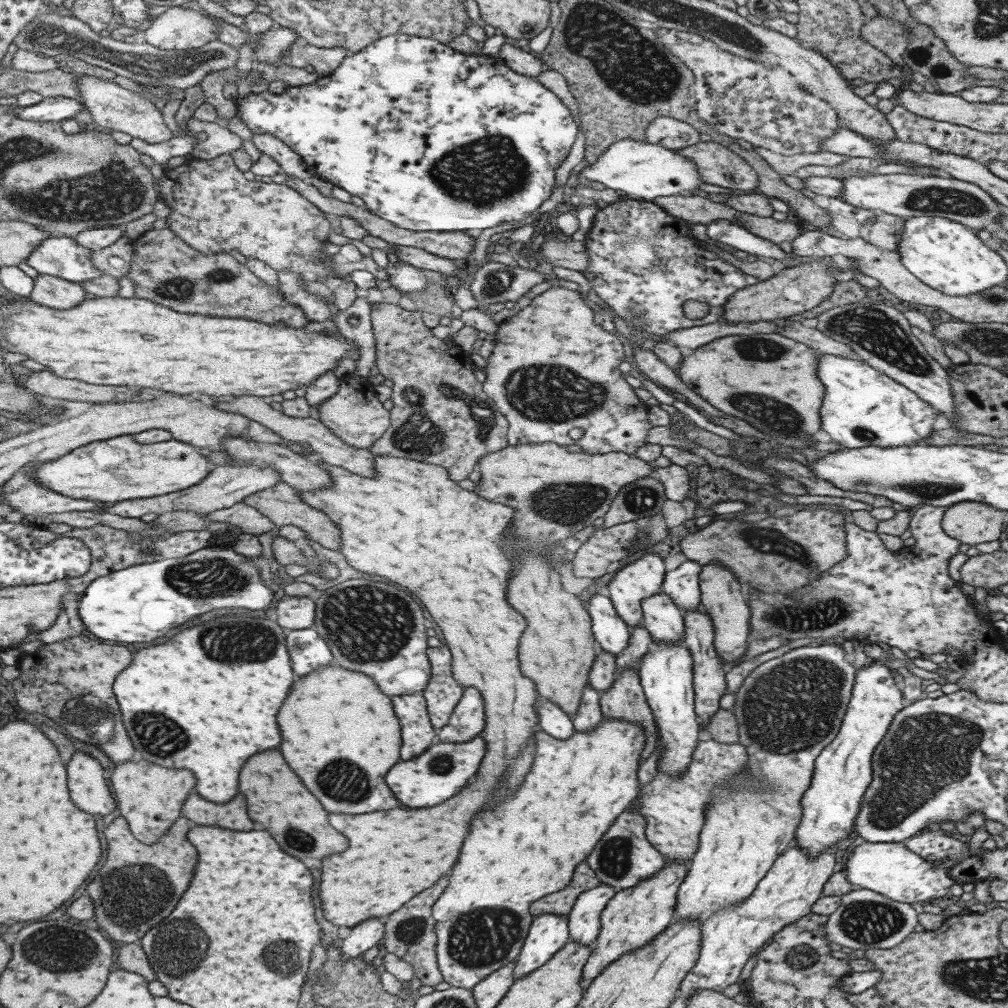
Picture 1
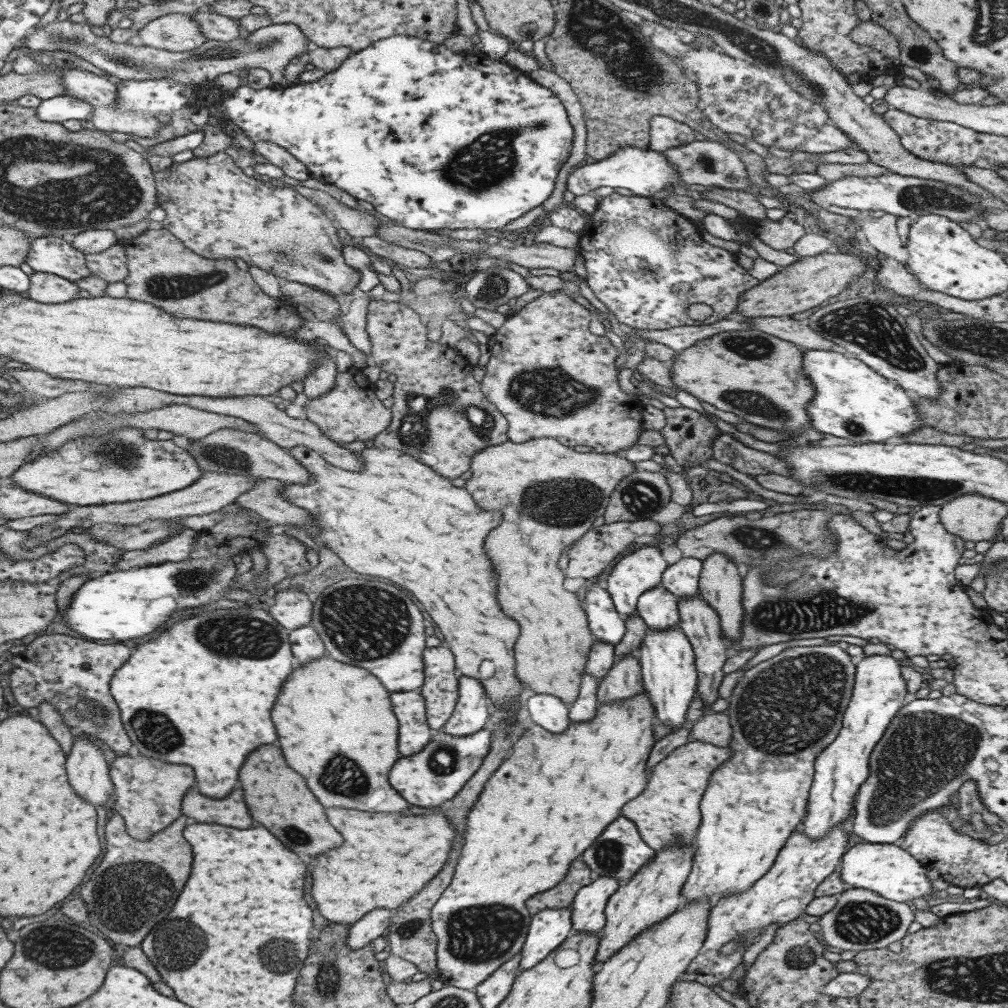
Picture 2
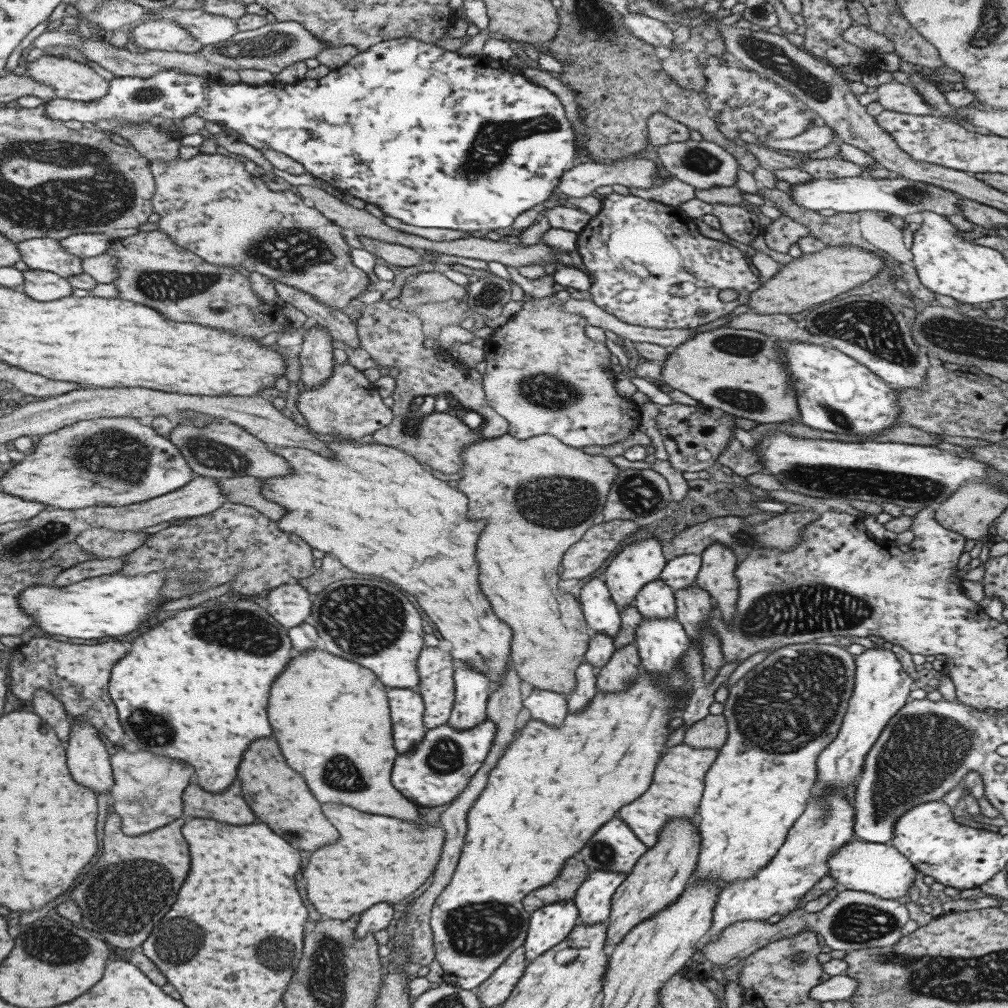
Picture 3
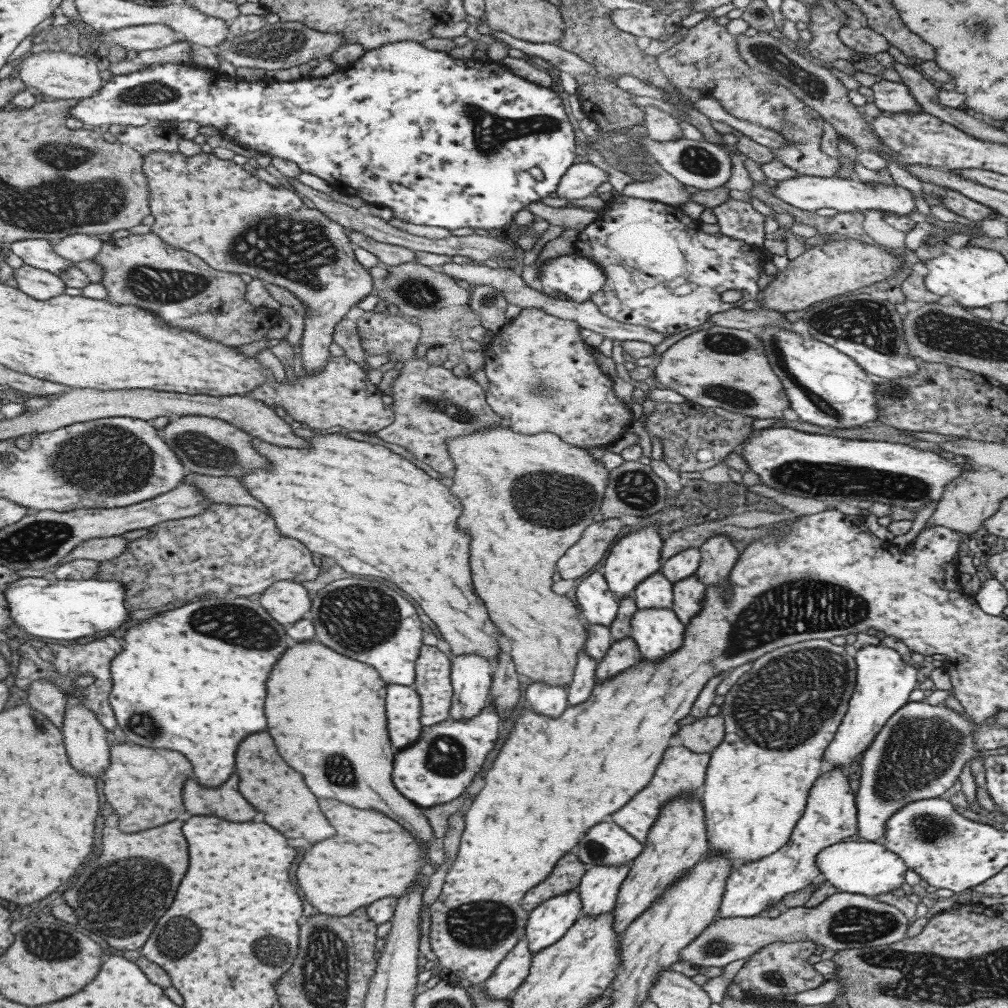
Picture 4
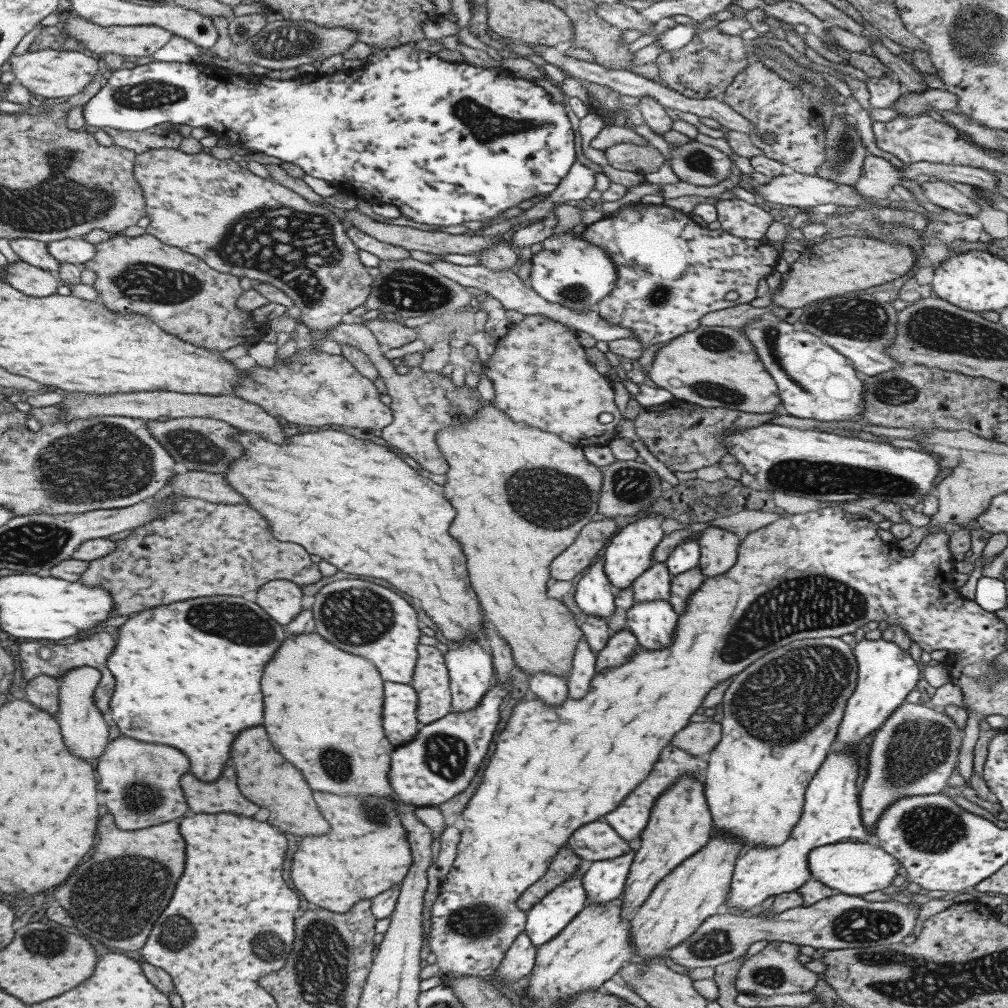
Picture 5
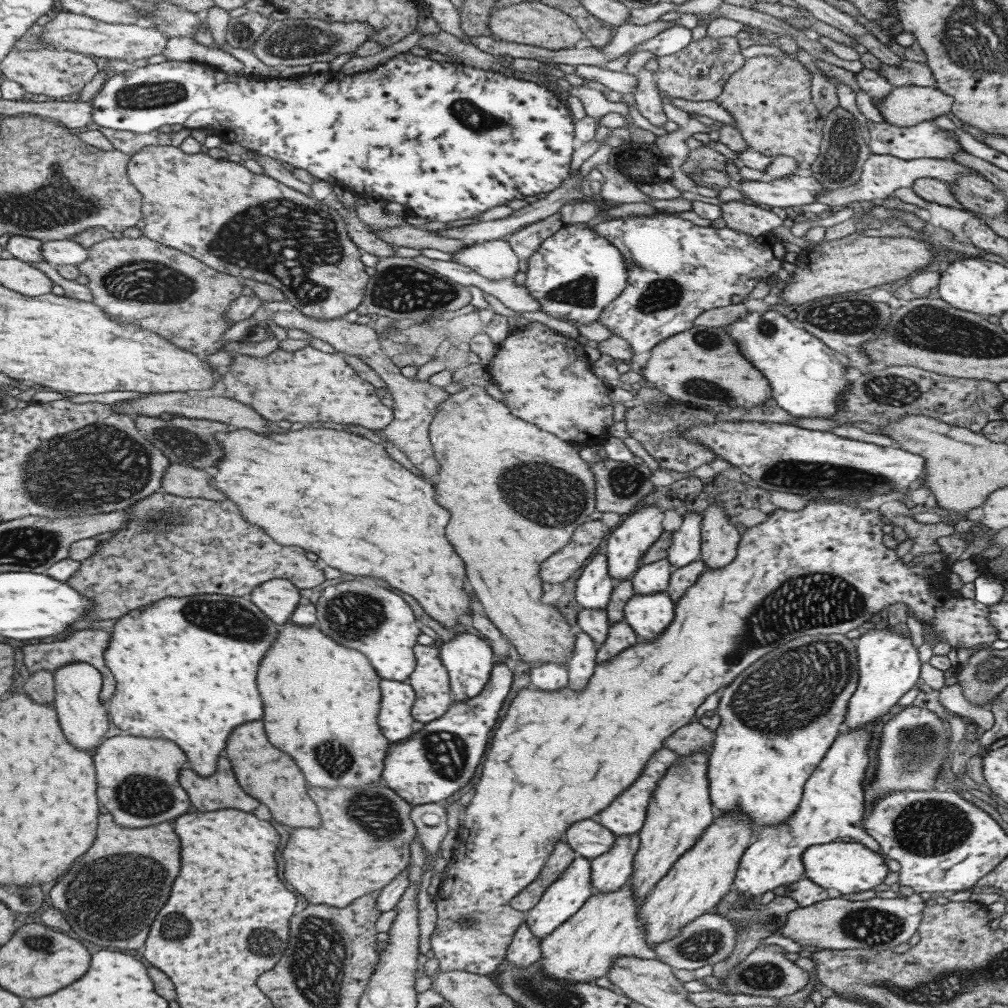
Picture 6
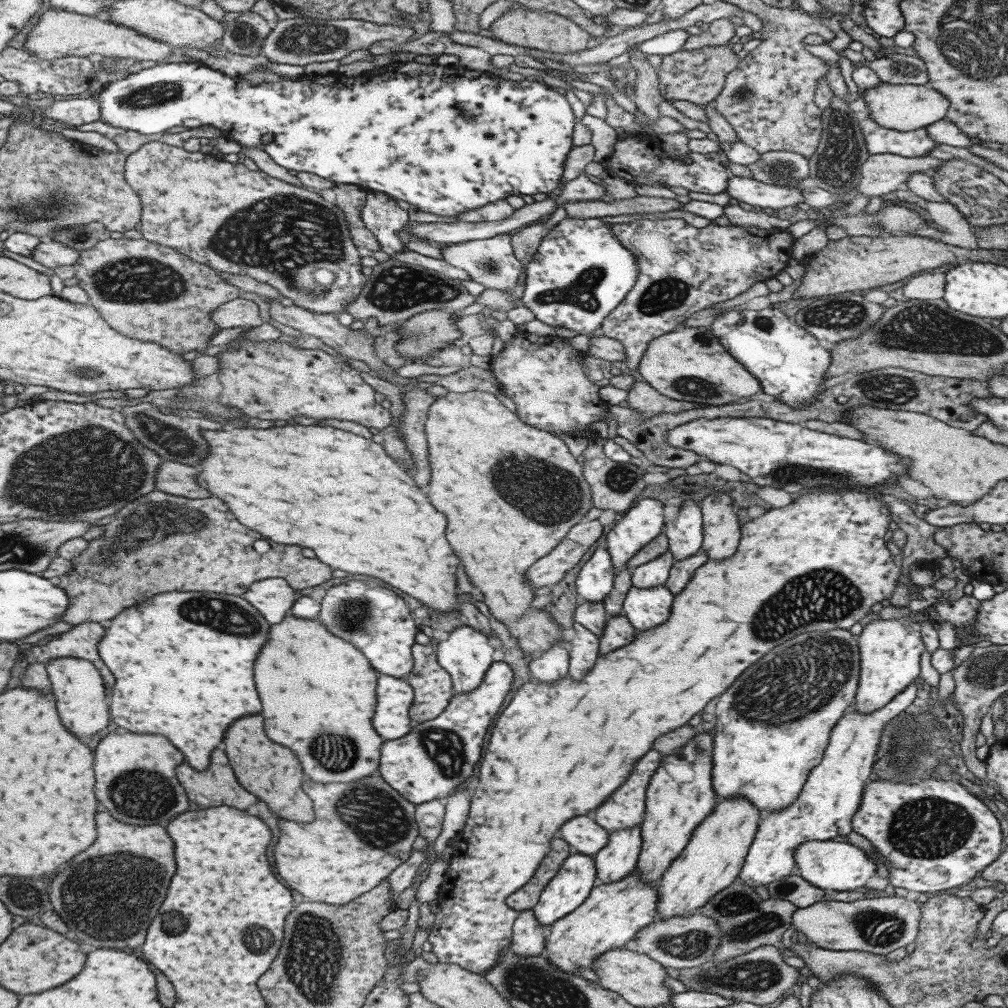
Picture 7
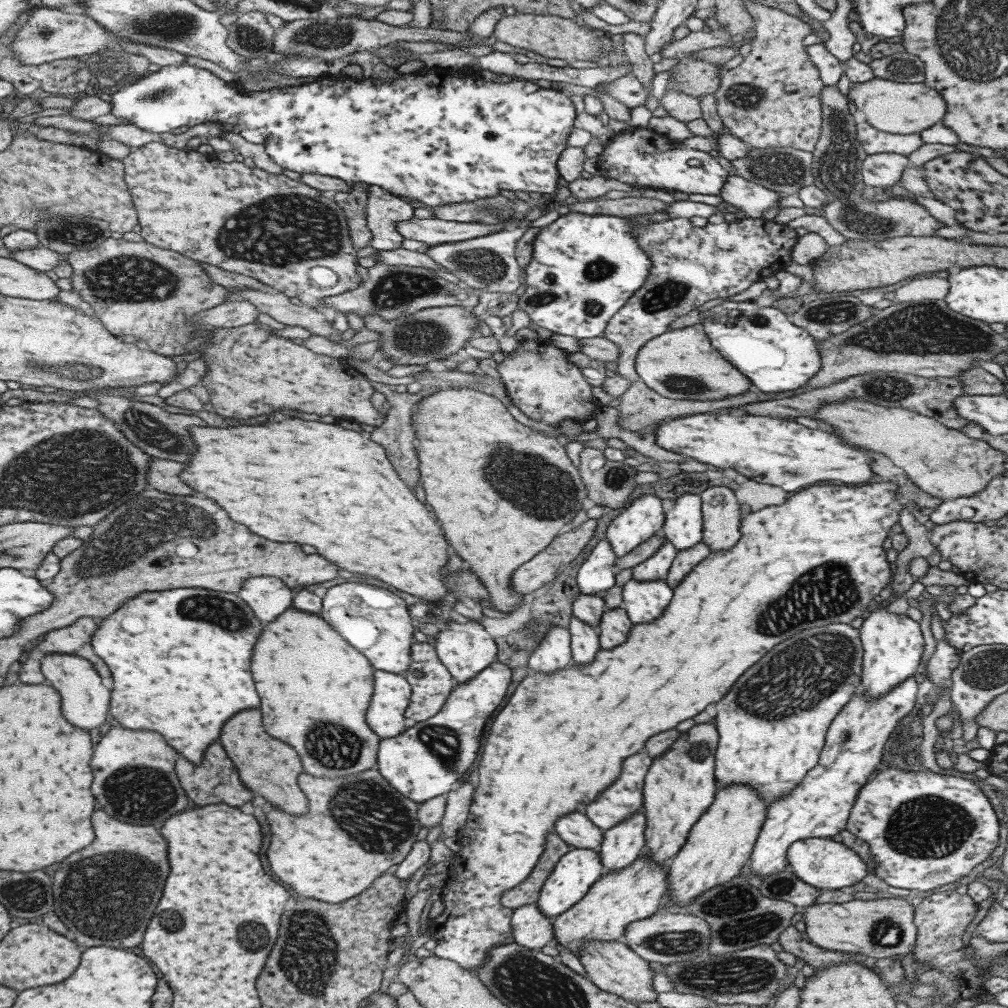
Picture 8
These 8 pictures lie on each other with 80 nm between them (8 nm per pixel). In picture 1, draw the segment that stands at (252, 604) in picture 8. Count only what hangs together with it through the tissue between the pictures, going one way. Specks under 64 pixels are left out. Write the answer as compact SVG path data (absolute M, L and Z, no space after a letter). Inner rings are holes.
M283 596L275 606L275 622L287 631L310 628L314 619L313 598Z

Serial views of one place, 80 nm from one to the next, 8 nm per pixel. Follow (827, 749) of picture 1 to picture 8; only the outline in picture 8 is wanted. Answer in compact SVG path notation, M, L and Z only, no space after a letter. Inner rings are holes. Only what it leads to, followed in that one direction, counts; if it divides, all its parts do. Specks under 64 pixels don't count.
M882 604L863 619L858 633L863 649L859 686L864 695L880 697L902 680L913 677L923 652L923 636L918 622L902 614L889 614Z

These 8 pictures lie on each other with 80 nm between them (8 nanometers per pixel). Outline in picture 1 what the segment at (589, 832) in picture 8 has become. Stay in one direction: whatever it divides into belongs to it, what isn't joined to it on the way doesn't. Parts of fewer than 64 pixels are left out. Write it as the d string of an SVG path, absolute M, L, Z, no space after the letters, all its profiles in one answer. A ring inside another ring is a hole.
M636 798L631 802L629 810L617 816L611 828L603 833L597 844L588 852L583 862L593 870L600 883L614 888L614 892L631 888L640 880L651 876L663 866L665 858L653 848L644 835L644 819L638 813Z

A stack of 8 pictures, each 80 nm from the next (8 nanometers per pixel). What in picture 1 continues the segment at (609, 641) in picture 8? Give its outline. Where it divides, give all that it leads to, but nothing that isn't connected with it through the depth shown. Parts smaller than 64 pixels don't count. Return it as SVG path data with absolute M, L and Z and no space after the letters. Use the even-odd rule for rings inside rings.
M627 667L622 671L616 670L614 674L615 678L610 684L610 687L603 691L599 697L600 709L603 717L615 717L618 719L633 721L638 725L641 725L644 728L645 733L645 744L643 747L641 758L638 764L642 763L642 760L645 760L646 756L649 756L649 753L655 748L657 744L657 737L659 736L657 725L653 720L653 715L649 705L646 703L644 692L642 691L640 680L638 677L638 671Z

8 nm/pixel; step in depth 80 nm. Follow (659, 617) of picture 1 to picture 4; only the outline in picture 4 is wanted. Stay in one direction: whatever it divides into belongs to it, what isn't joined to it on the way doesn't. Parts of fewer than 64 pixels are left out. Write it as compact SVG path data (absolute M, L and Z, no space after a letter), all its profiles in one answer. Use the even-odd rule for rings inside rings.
M656 570L632 590L631 596L635 607L639 610L651 610L651 608L671 610L672 584L660 570Z

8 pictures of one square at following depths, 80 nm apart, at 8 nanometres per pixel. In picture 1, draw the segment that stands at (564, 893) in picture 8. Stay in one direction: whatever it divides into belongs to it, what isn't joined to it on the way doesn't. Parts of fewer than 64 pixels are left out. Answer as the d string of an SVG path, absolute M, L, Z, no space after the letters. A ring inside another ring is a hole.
M549 913L534 916L514 962L513 980L519 980L543 966L568 941L566 917Z

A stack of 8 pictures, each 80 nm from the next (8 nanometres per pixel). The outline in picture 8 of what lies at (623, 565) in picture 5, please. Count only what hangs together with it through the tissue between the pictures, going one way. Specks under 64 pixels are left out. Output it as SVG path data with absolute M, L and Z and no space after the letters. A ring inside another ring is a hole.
M651 494L639 496L609 522L605 539L616 558L622 557L641 542L656 535L661 530L663 521L661 500Z

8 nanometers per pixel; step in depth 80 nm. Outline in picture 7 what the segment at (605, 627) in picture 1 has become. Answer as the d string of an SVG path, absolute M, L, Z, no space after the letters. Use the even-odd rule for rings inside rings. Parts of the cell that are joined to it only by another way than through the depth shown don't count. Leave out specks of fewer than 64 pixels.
M597 547L576 574L578 596L585 602L603 602L613 588L615 571L606 548Z

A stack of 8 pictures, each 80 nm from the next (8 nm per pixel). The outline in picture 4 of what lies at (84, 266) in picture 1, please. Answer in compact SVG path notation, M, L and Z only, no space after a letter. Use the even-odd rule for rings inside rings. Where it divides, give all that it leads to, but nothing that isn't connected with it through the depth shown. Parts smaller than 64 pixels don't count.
M45 239L20 240L8 244L10 250L20 257L25 263L47 270L55 275L67 272L69 268L77 264L72 260L67 260L56 252L55 242Z

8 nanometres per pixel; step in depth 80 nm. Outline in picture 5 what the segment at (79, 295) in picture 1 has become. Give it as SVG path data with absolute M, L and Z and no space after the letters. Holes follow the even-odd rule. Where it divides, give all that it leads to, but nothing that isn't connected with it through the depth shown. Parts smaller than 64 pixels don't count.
M21 260L9 263L2 271L6 283L37 298L57 294L57 288L61 285L56 274Z

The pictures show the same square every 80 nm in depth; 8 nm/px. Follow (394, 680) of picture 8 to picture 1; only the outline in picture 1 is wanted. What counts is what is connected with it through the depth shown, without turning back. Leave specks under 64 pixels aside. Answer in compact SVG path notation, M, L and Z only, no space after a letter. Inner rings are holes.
M421 694L390 697L392 709L400 726L400 760L419 756L436 739L436 732L430 723L424 698Z

